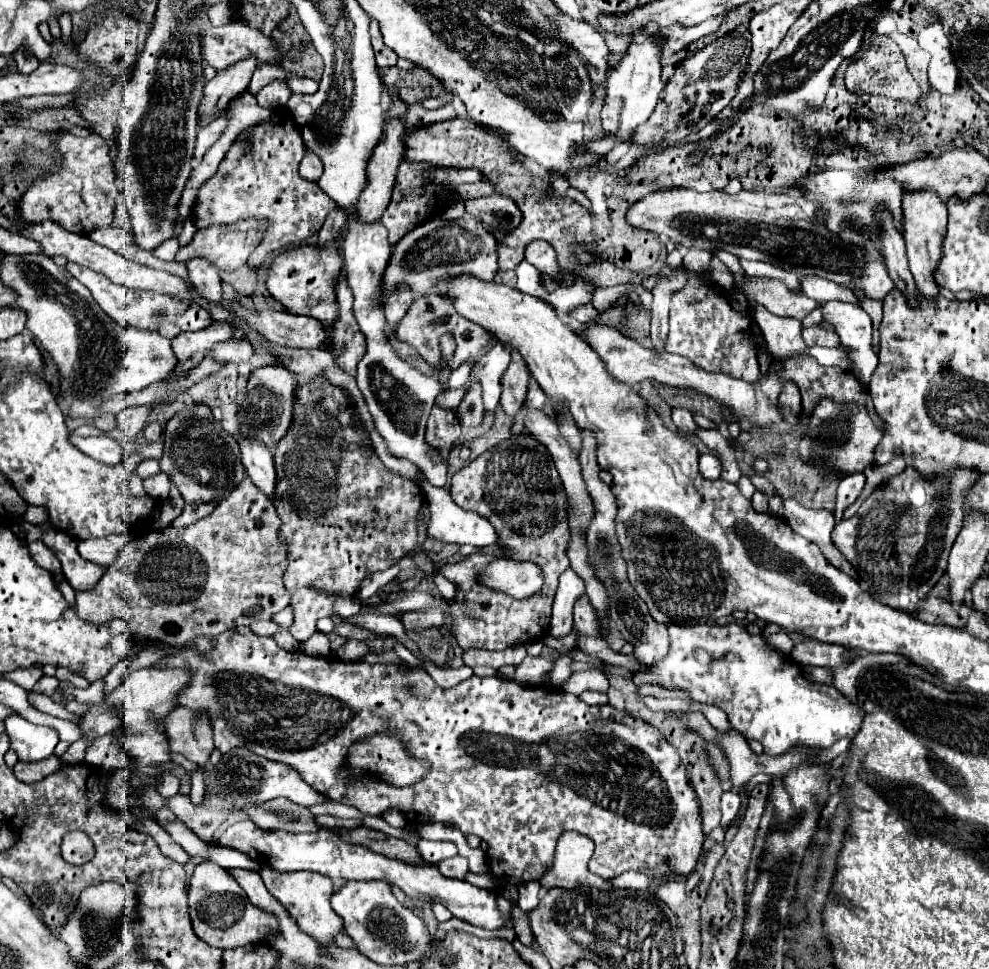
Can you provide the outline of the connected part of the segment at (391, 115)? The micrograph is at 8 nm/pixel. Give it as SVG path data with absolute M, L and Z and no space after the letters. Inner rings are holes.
M392 94L392 106L388 108L388 122L386 122L386 132L384 138L380 140L380 144L374 148L374 154L370 158L368 164L368 186L362 192L362 198L358 202L358 218L364 222L376 222L380 220L382 212L386 210L390 196L392 196L392 188L394 188L394 178L398 172L398 162L404 160L404 132L406 128L398 122L398 116L406 114L406 104L400 102L396 98L396 94Z

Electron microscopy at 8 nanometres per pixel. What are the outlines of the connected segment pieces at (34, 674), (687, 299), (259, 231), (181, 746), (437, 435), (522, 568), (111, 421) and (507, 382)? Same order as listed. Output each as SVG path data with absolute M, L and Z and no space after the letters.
M28 668L28 670L16 670L16 672L8 672L2 676L4 680L10 680L18 686L22 686L24 690L32 690L32 686L42 678L42 670L40 668Z
M690 272L684 288L672 294L670 334L666 338L666 350L690 358L690 362L694 362L702 370L726 372L734 374L734 378L756 382L760 378L760 366L756 358L752 324L752 308L748 308L748 314L734 310L722 288L710 278L708 272Z
M254 218L242 220L242 222L230 224L230 226L210 226L206 230L198 230L198 234L194 234L194 238L178 250L176 260L186 264L192 258L206 258L216 268L220 268L224 272L234 272L246 264L248 256L252 254L254 246L258 246L264 232L266 232L266 222L262 222L260 218L258 220L254 220Z
M176 708L166 718L162 718L162 724L168 732L170 748L174 752L184 754L194 764L208 764L214 742L210 734L210 724L206 722L206 718L202 718L202 714Z
M434 406L428 424L426 424L426 444L440 452L444 460L448 460L448 454L452 450L454 440L460 436L460 422L452 412L440 410Z
M496 560L484 574L480 574L482 584L494 590L506 592L512 598L528 598L538 588L542 588L542 570L532 562L514 562L514 560Z
M104 414L104 416L98 416L96 418L96 422L94 422L94 426L96 428L100 428L100 430L104 430L104 432L112 432L116 426L116 416L114 414Z
M514 356L510 366L506 368L506 372L502 374L502 382L500 382L502 384L500 406L502 406L504 414L516 416L516 412L520 410L520 406L526 398L528 380L530 380L530 374L526 372L526 362L522 362L520 356Z

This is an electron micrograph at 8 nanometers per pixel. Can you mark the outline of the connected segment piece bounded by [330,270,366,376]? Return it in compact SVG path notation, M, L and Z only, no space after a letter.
M346 270L338 274L336 280L336 302L338 302L338 320L332 324L332 356L340 370L350 376L356 376L356 366L366 354L366 336L362 334L354 318L354 296L346 280Z

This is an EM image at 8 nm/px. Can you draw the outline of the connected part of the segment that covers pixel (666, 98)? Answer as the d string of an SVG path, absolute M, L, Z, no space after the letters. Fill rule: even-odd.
M748 30L734 36L722 36L716 42L702 48L700 52L686 58L676 68L674 76L668 80L664 92L658 98L658 106L654 110L654 132L650 132L652 128L652 118L650 118L640 130L636 130L630 142L646 148L650 146L646 152L650 154L650 152L660 152L664 140L678 142L684 136L702 130L714 116L718 116L730 104L730 98L734 98L734 86L738 86L738 74L742 66L746 66L746 54L750 54ZM668 102L672 102L672 106L668 106Z

